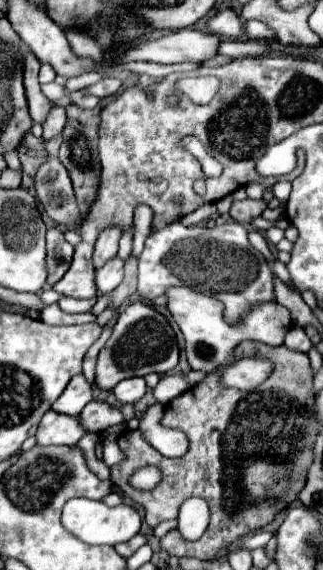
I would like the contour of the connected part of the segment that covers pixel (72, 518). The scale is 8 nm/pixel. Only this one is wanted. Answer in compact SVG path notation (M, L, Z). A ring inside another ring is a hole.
M70 499L64 505L62 511L62 525L80 541L88 543L88 545L116 545L116 543L124 543L128 539L132 539L134 535L138 535L140 525L142 525L142 517L140 513L130 507L130 505L118 505L118 507L108 507L102 501L92 501L92 499Z

